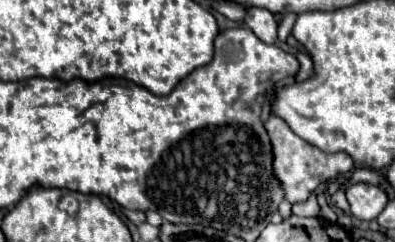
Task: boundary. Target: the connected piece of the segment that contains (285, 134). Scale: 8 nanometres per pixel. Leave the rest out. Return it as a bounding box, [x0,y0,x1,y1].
[265,115,355,203]

